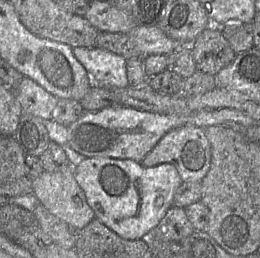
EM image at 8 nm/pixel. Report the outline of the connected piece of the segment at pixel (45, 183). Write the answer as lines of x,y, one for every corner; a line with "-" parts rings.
70,164
55,172
43,171
32,181
32,194
39,204
73,230
84,228
95,218

